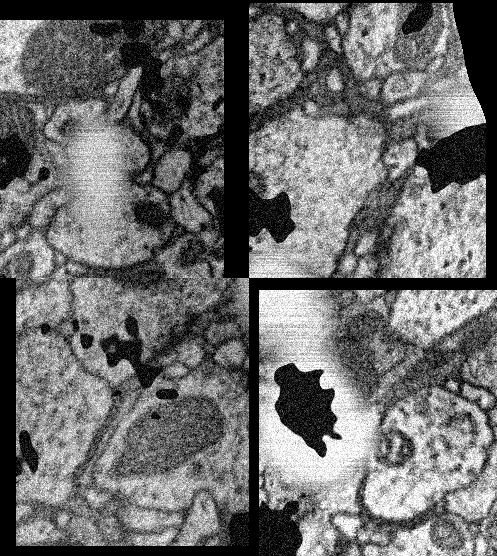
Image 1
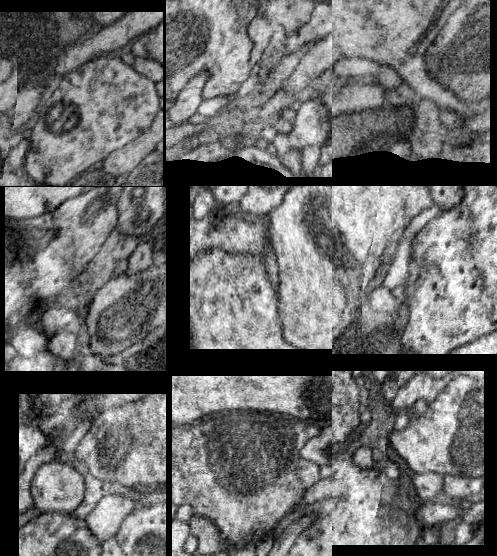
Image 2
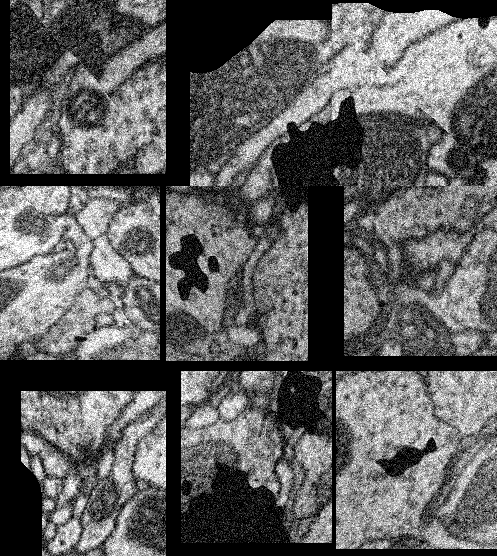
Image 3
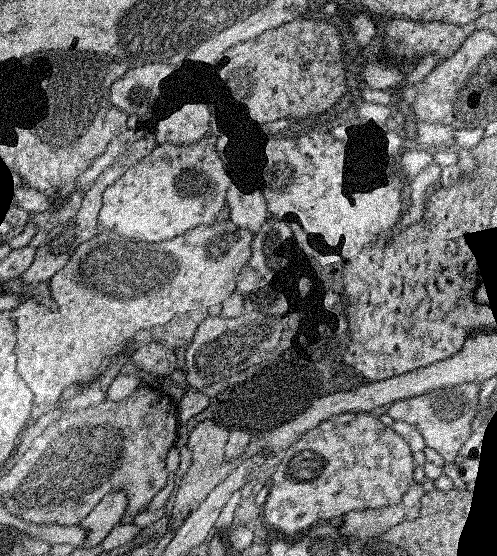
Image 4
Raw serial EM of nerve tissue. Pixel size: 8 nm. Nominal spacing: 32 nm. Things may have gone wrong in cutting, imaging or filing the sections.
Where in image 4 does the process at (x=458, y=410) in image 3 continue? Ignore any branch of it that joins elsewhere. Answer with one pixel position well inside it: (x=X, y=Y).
(x=119, y=299)

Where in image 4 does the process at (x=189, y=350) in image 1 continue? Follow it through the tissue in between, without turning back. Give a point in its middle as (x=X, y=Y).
(x=122, y=386)

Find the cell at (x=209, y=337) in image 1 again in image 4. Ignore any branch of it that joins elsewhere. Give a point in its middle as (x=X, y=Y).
(x=153, y=358)

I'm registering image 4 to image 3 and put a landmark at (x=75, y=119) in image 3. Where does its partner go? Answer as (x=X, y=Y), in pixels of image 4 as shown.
(x=290, y=473)

